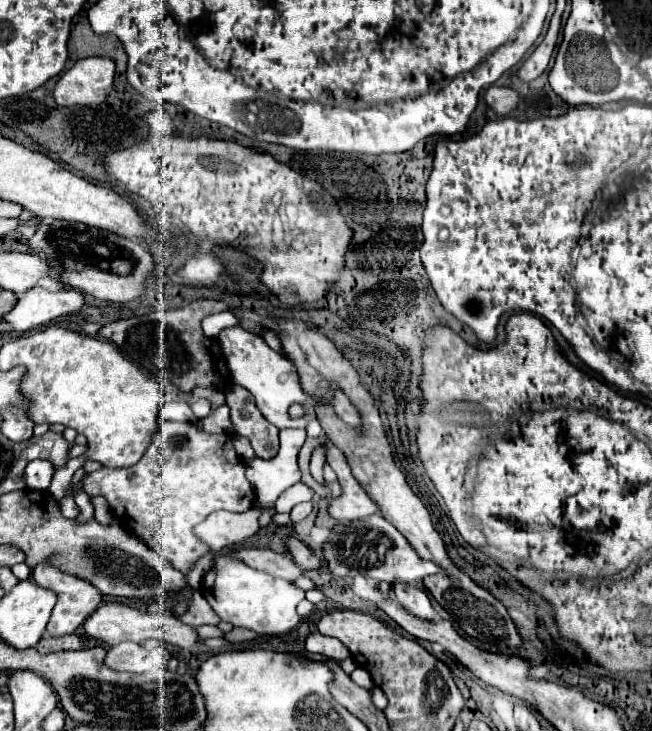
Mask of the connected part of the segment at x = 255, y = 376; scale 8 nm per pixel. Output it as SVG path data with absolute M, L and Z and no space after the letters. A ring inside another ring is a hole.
M237 326L237 328L225 328L219 334L219 344L223 346L223 354L231 370L231 380L255 396L259 410L271 424L275 424L277 428L305 428L315 418L315 402L311 402L311 398L303 394L297 368L281 354L271 350L263 338L249 334L247 330ZM291 404L301 404L305 408L305 414L297 420L291 418L289 416Z

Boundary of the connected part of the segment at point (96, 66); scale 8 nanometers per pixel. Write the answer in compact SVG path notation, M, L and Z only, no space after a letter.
M111 58L77 60L55 84L53 98L59 106L101 104L113 88L115 62Z

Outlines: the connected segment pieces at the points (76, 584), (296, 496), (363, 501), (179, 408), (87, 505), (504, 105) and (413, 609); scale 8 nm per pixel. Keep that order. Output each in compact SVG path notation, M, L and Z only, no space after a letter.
M39 564L33 570L33 578L41 588L47 588L51 592L57 594L57 604L53 608L51 620L47 624L47 634L49 636L65 636L65 634L73 634L77 630L79 624L85 622L85 618L89 614L95 612L95 608L101 604L103 596L99 594L99 590L95 590L89 582L83 582L81 578L75 578L71 574L63 574L61 570L55 570L55 566L49 564Z
M297 482L295 486L287 488L275 502L275 512L291 512L291 508L299 502L307 502L307 500L313 500L315 498L315 492L305 486L303 482Z
M331 446L329 454L327 454L327 464L335 470L337 480L341 484L341 496L331 498L329 506L327 506L329 514L337 522L359 520L359 518L365 518L367 514L379 512L379 508L375 506L375 502L371 502L371 498L367 498L365 490L353 478L343 450L339 450L337 446Z
M163 402L159 410L159 422L197 422L187 402Z
M77 490L77 492L73 494L73 500L75 500L75 504L77 504L79 510L81 510L77 522L89 522L89 520L93 520L93 504L91 504L91 496L89 496L85 490Z
M489 86L487 92L485 92L485 102L487 106L499 114L499 116L505 116L509 114L517 102L519 102L519 94L511 88L499 88L499 86Z
M397 582L395 588L393 588L393 592L395 592L397 602L399 602L409 614L413 614L413 616L417 616L417 618L421 618L421 620L435 620L437 614L435 614L435 610L433 610L431 600L429 600L429 596L427 596L425 590L415 588L415 586L411 586L411 584Z

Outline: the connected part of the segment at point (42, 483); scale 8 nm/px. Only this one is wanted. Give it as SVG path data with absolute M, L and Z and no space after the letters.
M37 460L25 468L25 484L31 490L47 490L53 474L55 474L55 466L51 462Z

